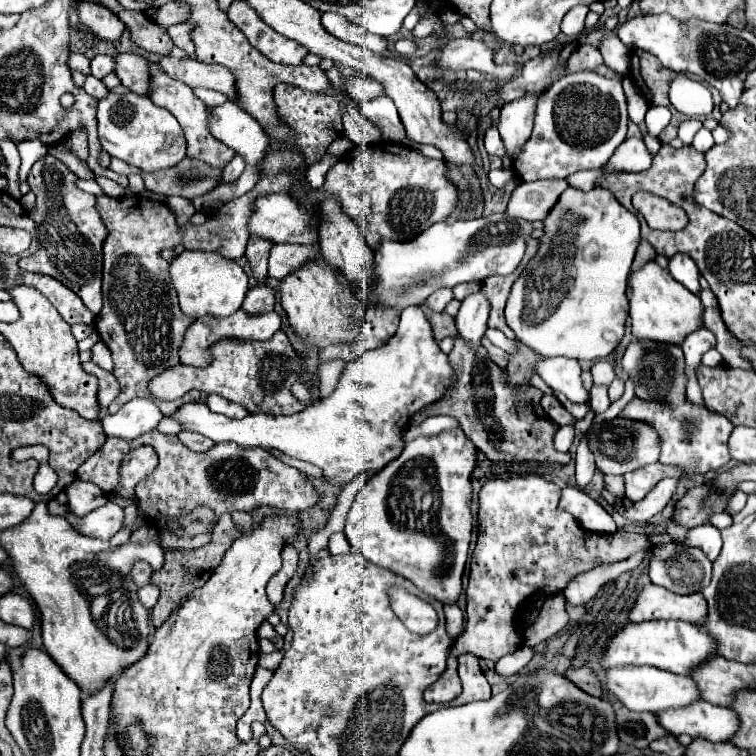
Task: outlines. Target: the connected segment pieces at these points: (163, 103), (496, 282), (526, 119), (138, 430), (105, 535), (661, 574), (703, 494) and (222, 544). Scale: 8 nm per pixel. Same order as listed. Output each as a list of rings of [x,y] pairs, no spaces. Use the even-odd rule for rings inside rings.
[[[149,62],[149,88],[151,88],[149,98],[157,106],[169,110],[177,118],[177,122],[181,124],[181,128],[185,132],[185,138],[187,138],[187,154],[189,156],[199,158],[203,162],[211,162],[211,166],[219,166],[219,168],[223,168],[235,156],[235,150],[231,150],[229,146],[223,146],[219,140],[211,138],[209,130],[207,130],[207,106],[193,94],[193,90],[187,84],[167,76],[159,68],[157,62]]]
[[[527,240],[527,252],[521,260],[521,264],[517,266],[517,270],[509,276],[491,276],[483,282],[481,286],[481,292],[487,296],[489,304],[491,304],[491,312],[489,312],[489,326],[493,328],[499,328],[509,340],[517,340],[517,336],[509,330],[509,326],[505,324],[505,316],[503,316],[503,310],[505,310],[505,302],[509,298],[509,290],[511,290],[511,284],[517,280],[517,276],[523,272],[525,264],[529,262],[529,258],[535,254],[537,250],[537,240]]]
[[[529,94],[529,96],[521,96],[513,102],[507,102],[507,106],[501,106],[501,116],[499,116],[497,128],[499,128],[505,148],[507,148],[503,166],[513,166],[517,150],[531,136],[537,100],[539,100],[539,94]]]
[[[135,398],[127,402],[117,414],[107,414],[101,424],[109,438],[135,440],[147,432],[151,432],[159,420],[163,418],[161,410],[153,404],[153,400]]]
[[[109,500],[105,506],[99,506],[85,516],[77,516],[73,510],[67,510],[65,518],[79,534],[93,536],[99,540],[109,540],[121,530],[123,508]]]
[[[665,542],[651,552],[649,578],[677,594],[701,592],[711,580],[711,562],[699,548]]]
[[[699,484],[675,504],[675,520],[689,528],[705,524],[707,516],[725,511],[728,501],[726,494],[719,494],[709,484]]]
[[[223,516],[223,520],[219,520],[219,524],[215,526],[215,532],[213,532],[213,538],[211,542],[205,546],[205,548],[199,548],[199,550],[187,550],[187,552],[165,552],[165,564],[161,570],[157,570],[153,576],[151,576],[151,584],[159,586],[161,594],[159,594],[159,600],[157,604],[153,606],[151,610],[151,624],[155,628],[163,626],[163,622],[169,618],[169,614],[173,612],[173,608],[177,608],[181,604],[183,598],[187,598],[189,592],[197,590],[199,586],[203,586],[207,582],[207,578],[211,576],[211,572],[219,566],[223,554],[227,552],[227,548],[233,544],[233,538],[235,538],[237,530],[235,530],[235,524],[231,520],[231,516]]]

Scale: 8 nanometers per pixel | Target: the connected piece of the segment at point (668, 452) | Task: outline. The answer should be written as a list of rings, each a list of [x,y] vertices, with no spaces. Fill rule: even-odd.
[[[633,398],[623,410],[621,418],[645,422],[655,428],[655,432],[661,438],[661,464],[677,464],[691,468],[691,462],[695,462],[695,474],[705,474],[711,470],[721,470],[731,460],[727,440],[733,432],[733,426],[727,418],[721,414],[709,412],[707,408],[697,408],[689,402],[679,406],[679,410],[663,410],[663,406],[655,406],[655,402],[639,402],[639,398]]]

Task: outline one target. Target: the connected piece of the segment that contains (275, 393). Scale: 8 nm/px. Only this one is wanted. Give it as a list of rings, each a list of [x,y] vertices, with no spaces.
[[[283,330],[275,332],[273,338],[267,342],[249,342],[241,344],[235,340],[219,340],[209,348],[211,362],[203,368],[197,366],[173,366],[155,378],[149,380],[149,394],[159,400],[177,400],[189,390],[199,390],[205,394],[217,392],[223,398],[245,406],[251,414],[283,414],[291,416],[307,406],[297,400],[291,392],[291,386],[295,382],[301,382],[301,370],[305,364],[305,358],[295,352],[291,346],[287,334]]]

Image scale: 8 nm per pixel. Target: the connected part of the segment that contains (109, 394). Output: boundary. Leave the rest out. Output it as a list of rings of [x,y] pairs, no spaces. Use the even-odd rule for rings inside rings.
[[[85,362],[85,364],[83,364],[83,368],[85,368],[87,372],[95,374],[95,376],[99,378],[97,404],[99,404],[99,418],[103,418],[103,416],[107,414],[109,404],[111,404],[111,402],[117,398],[117,394],[119,394],[117,378],[115,378],[111,372],[107,372],[107,370],[99,368],[99,366],[97,366],[97,364],[93,364],[93,362]]]

